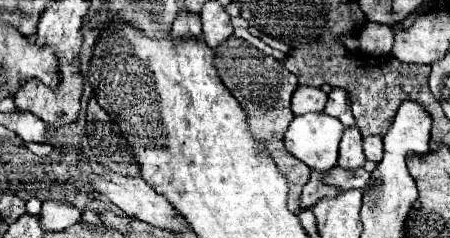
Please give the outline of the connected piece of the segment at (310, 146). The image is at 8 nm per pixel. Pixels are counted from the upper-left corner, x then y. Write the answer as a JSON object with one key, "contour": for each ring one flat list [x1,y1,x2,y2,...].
{"contour":[[302,114,290,122,284,142,286,150,306,166,326,172,336,166,342,132,342,122,328,114]]}

